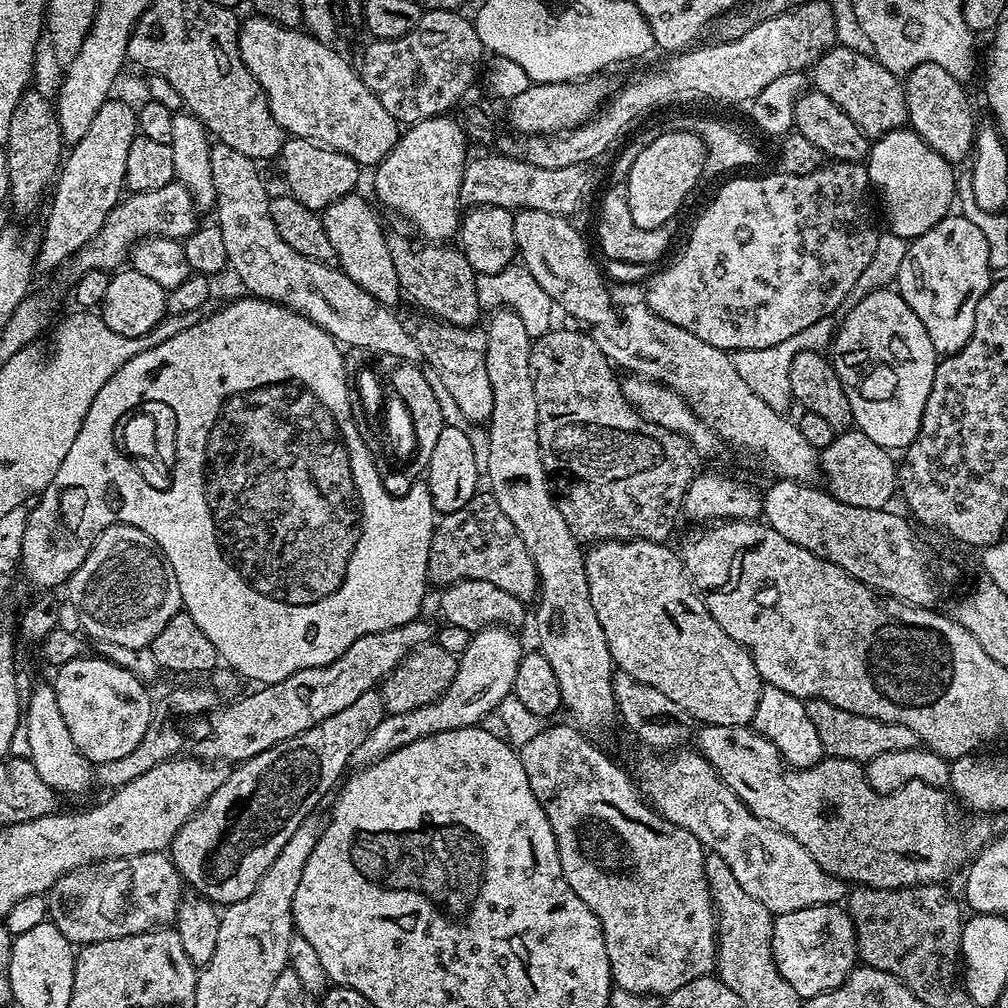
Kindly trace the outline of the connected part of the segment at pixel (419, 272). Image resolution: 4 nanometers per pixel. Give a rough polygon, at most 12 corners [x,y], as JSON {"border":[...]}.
{"border":[[393,239],[400,291],[470,328],[477,272],[459,247]]}

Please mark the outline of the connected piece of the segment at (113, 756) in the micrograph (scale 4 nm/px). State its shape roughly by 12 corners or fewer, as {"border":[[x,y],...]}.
{"border":[[99,654],[59,665],[58,710],[93,765],[150,726],[145,681]]}

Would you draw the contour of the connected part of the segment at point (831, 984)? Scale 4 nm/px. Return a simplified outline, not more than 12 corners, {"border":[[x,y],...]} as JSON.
{"border":[[840,904],[779,913],[778,974],[801,998],[834,990],[858,964]]}

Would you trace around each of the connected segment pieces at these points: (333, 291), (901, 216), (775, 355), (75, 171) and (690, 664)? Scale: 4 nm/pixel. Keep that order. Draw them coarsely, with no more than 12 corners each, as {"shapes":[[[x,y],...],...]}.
{"shapes":[[[210,148],[214,218],[251,297],[345,349],[420,343],[339,267],[282,241],[257,161]],[[905,126],[875,137],[868,183],[887,231],[916,240],[953,211],[954,165]],[[832,316],[778,342],[732,352],[742,382],[776,412],[793,407],[790,362],[831,349]],[[110,98],[67,149],[40,236],[67,265],[126,192],[137,109]],[[655,540],[587,549],[613,665],[751,725],[754,658]]]}

